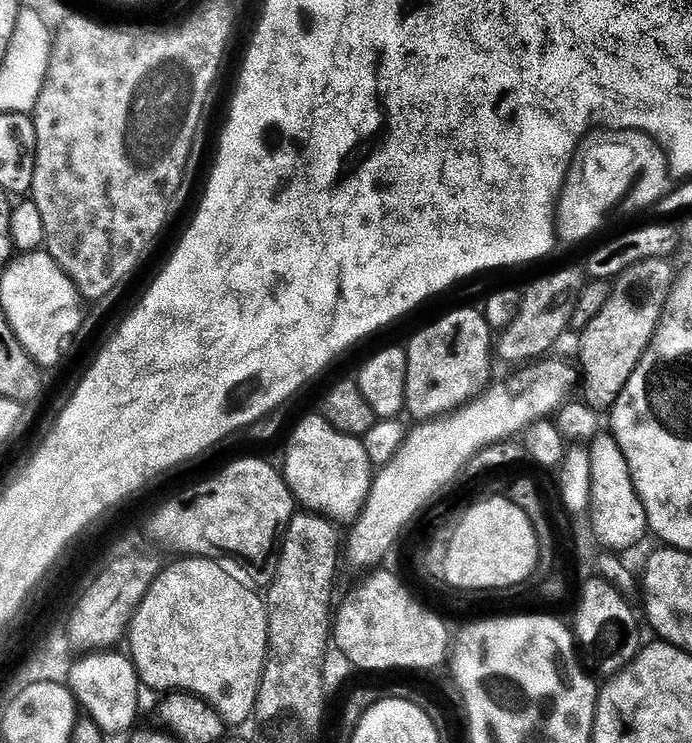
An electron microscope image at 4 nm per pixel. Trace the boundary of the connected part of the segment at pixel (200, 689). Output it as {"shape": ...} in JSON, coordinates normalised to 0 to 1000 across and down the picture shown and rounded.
{"shape":[[[260,751],[256,759],[241,760],[234,778],[221,779],[214,797],[191,828],[182,852],[184,876],[201,911],[201,918],[210,927],[220,927],[230,934],[272,933],[290,939],[319,965],[325,976],[353,974],[366,968],[370,957],[370,941],[376,933],[376,915],[382,910],[382,895],[387,891],[387,821],[383,809],[370,797],[363,797],[347,781],[340,781],[311,752]]]}

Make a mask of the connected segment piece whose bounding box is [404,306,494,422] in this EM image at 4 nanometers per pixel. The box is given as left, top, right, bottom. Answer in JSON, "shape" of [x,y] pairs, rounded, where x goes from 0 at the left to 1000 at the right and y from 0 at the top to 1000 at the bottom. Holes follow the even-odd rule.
{"shape":[[[665,412],[659,417],[665,425],[655,425],[652,420],[647,420],[634,427],[636,441],[630,441],[630,447],[636,447],[636,452],[659,452],[659,447],[665,447],[671,458],[682,458],[682,452],[688,452],[688,458],[682,458],[682,468],[671,468],[671,474],[676,474],[676,479],[671,479],[671,506],[659,511],[659,479],[653,479],[647,468],[636,468],[636,474],[630,474],[630,485],[624,485],[624,490],[630,490],[630,495],[624,495],[624,506],[618,506],[618,511],[607,511],[607,490],[601,490],[601,485],[613,485],[613,479],[601,474],[601,479],[595,479],[595,501],[587,498],[584,546],[588,559],[603,560],[603,567],[632,564],[675,544],[697,522],[688,501],[699,511],[712,510],[710,509],[711,485],[714,486],[712,443],[707,441],[705,436],[688,436],[688,425],[682,425],[682,412]],[[607,517],[630,517],[630,522],[642,522],[642,533],[613,533],[613,528],[607,528]]]}

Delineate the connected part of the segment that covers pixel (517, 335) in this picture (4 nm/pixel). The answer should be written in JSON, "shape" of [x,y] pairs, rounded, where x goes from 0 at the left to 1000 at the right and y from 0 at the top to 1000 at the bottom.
{"shape":[[[806,366],[795,370],[775,382],[759,386],[753,397],[749,423],[733,441],[727,443],[717,458],[717,476],[731,487],[769,487],[783,480],[809,455],[814,447],[822,443],[824,428],[828,420],[828,408],[821,408],[825,398],[824,386],[828,385],[829,371],[824,366]]]}

